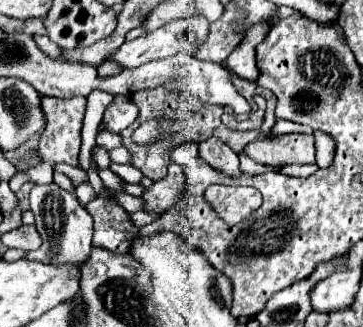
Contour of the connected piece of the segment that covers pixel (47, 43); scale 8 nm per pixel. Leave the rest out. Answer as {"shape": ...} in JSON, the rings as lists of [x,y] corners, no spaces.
{"shape":[[[35,35],[33,39],[37,43],[37,46],[51,59],[58,59],[62,55],[59,46],[53,43],[46,35]]]}

